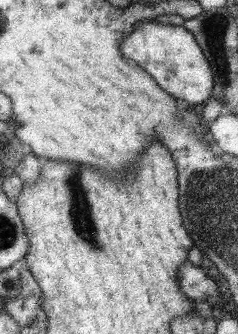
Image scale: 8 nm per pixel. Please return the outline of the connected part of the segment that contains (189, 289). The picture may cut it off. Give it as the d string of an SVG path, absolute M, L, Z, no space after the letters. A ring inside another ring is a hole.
M184 261L178 270L178 282L180 283L180 289L183 295L190 301L194 302L207 302L212 308L215 304L222 305L222 301L218 301L218 291L216 291L216 285L200 271L200 267L195 267L189 261Z

